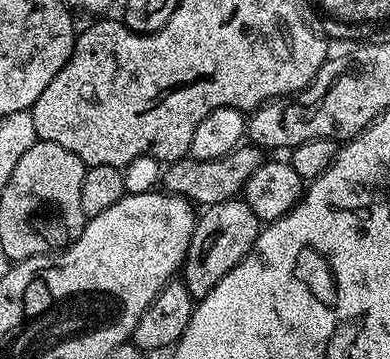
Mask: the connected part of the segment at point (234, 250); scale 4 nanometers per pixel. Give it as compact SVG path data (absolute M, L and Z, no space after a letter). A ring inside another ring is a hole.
M231 198L228 202L206 207L198 215L193 236L189 240L187 259L181 267L181 280L187 285L192 299L198 300L209 296L213 288L231 271L245 255L255 249L259 238L261 223L258 216L246 202L239 198Z

